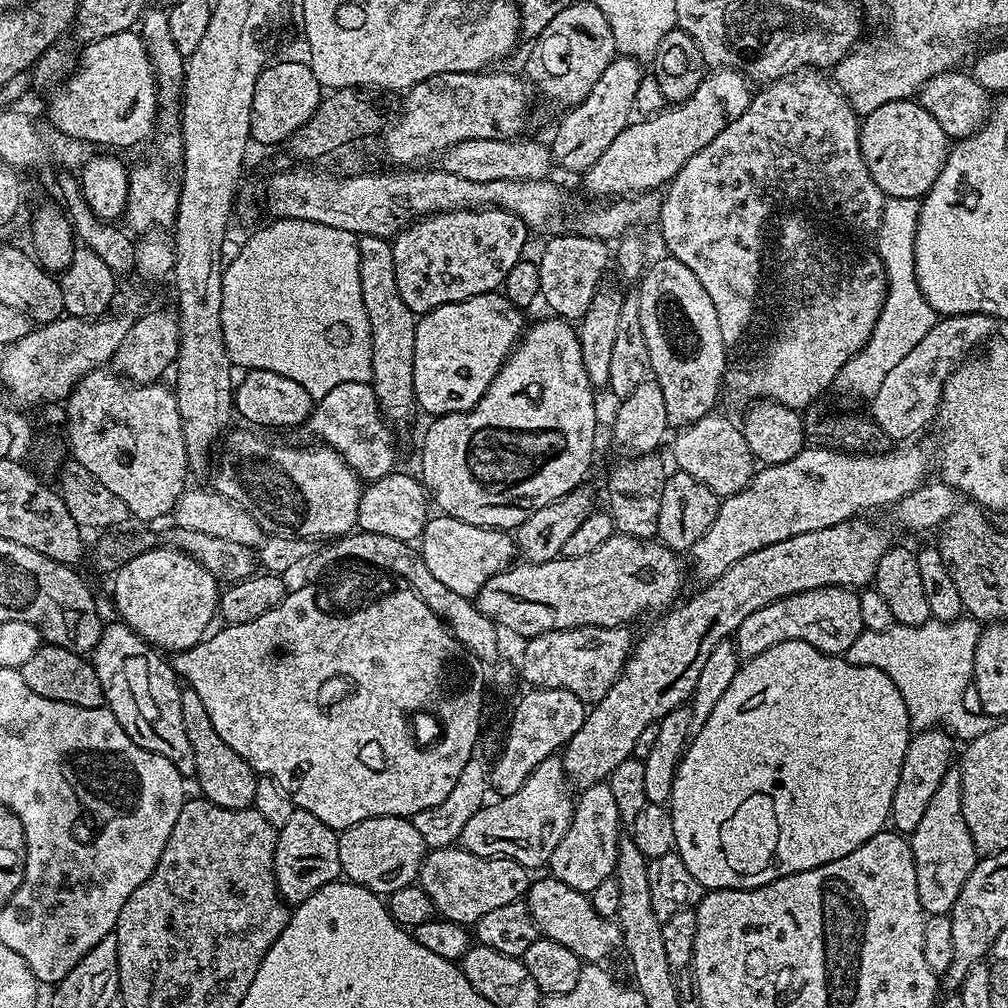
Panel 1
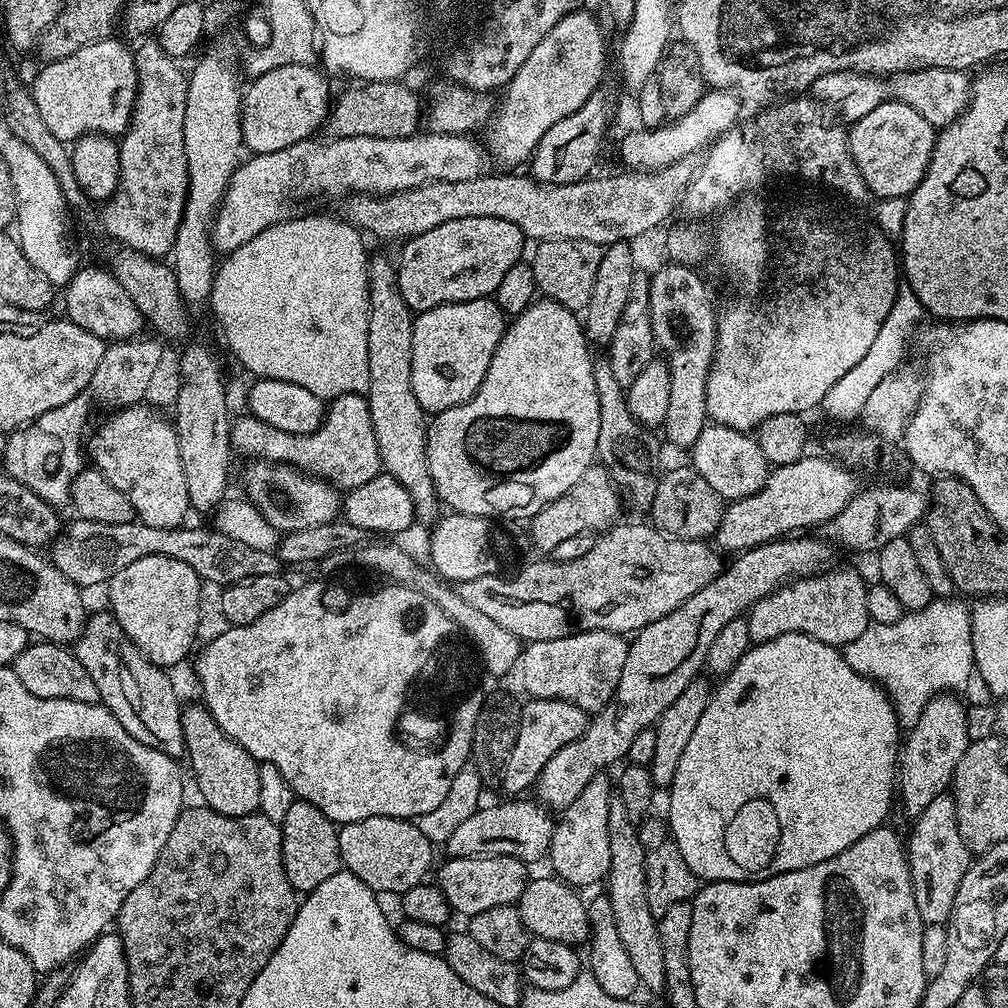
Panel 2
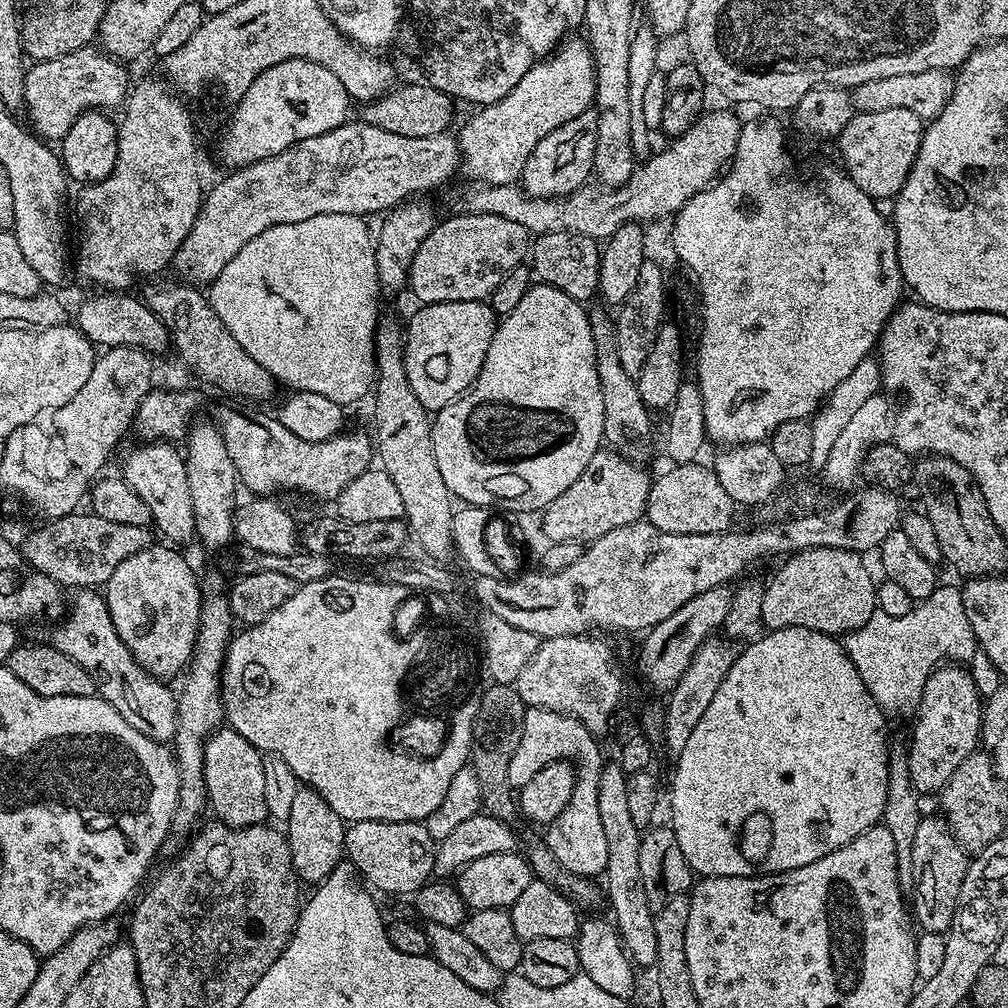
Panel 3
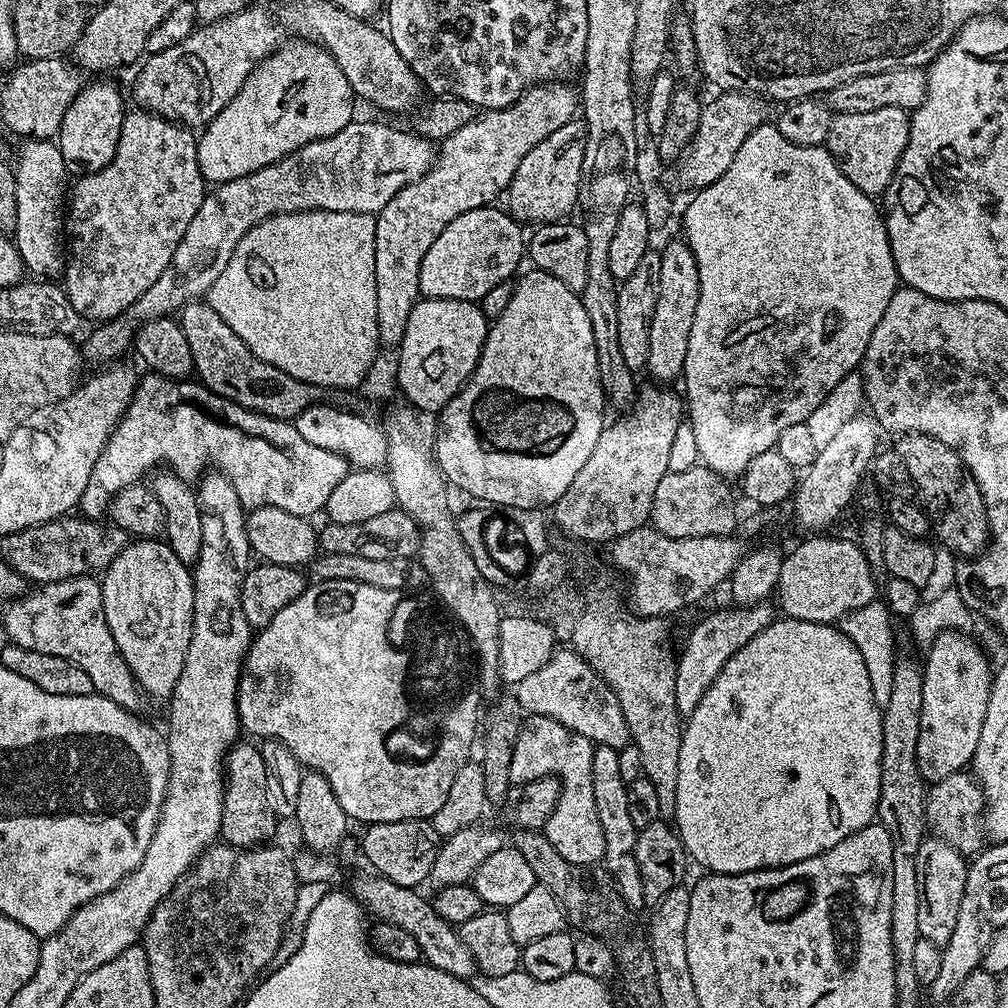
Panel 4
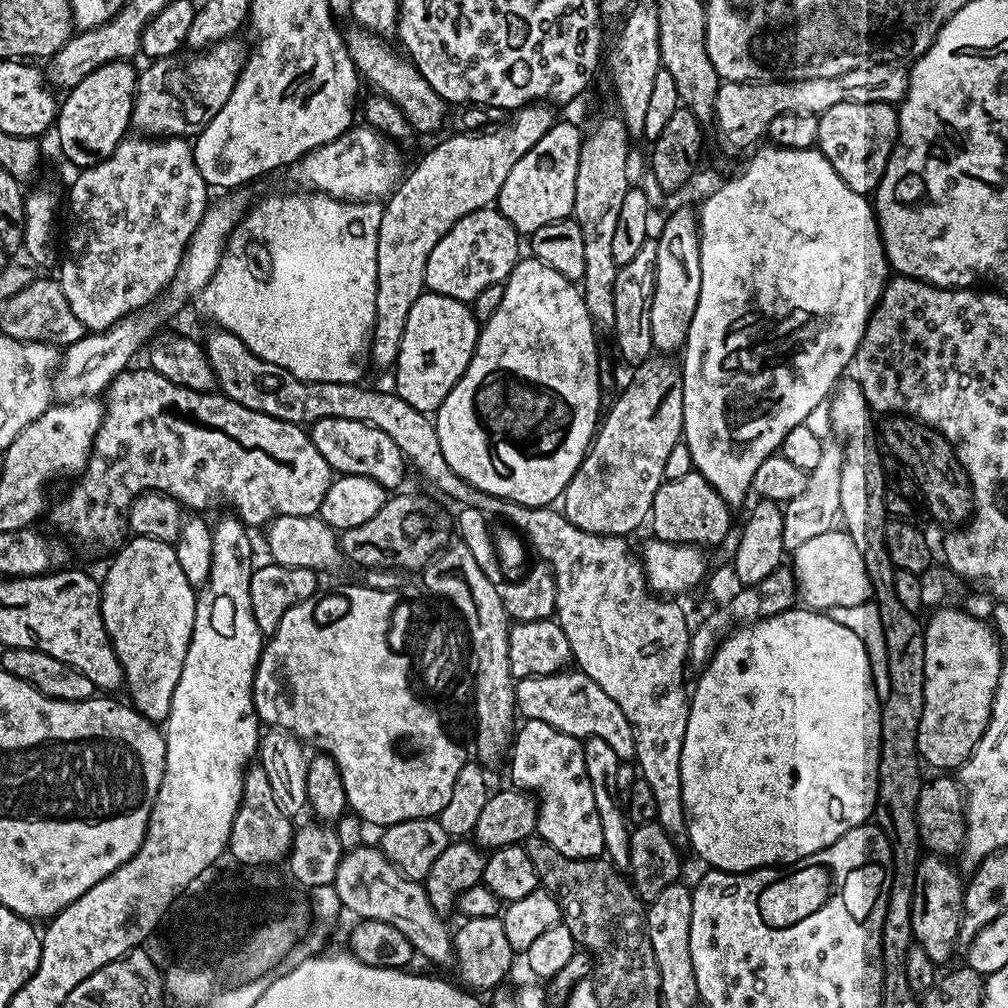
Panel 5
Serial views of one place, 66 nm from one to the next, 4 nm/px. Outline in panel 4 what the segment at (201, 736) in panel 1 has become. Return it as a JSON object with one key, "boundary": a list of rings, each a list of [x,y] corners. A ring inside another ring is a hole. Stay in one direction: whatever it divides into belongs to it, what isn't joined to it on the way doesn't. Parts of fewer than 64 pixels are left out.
{"boundary":[[[237,742],[229,749],[223,762],[223,775],[226,777],[224,785],[224,801],[222,802],[222,826],[220,836],[223,843],[232,845],[233,848],[254,848],[264,846],[276,832],[278,817],[268,801],[268,787],[266,786],[266,762],[262,758],[259,747],[255,743],[243,744]]]}

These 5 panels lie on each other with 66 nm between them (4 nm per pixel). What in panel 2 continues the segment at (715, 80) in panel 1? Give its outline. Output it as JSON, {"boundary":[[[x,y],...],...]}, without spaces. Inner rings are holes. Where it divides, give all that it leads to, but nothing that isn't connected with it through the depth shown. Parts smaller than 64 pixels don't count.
{"boundary":[[[727,90],[705,91],[703,98],[690,110],[690,114],[675,117],[671,122],[665,123],[659,128],[650,128],[642,132],[630,132],[623,137],[620,144],[620,156],[625,160],[627,167],[632,170],[655,170],[669,168],[692,157],[691,155],[713,141],[719,140],[724,133],[737,127],[740,116],[741,97]]]}

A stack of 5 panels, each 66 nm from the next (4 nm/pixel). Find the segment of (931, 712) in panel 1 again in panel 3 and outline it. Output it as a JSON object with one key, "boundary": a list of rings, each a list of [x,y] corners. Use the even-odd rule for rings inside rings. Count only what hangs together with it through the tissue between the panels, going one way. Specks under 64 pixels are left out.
{"boundary":[[[938,586],[928,600],[919,601],[910,610],[910,614],[902,614],[902,618],[890,618],[890,614],[882,614],[878,610],[864,626],[847,633],[842,643],[850,662],[854,662],[854,670],[858,670],[866,690],[870,690],[880,709],[889,717],[902,715],[912,718],[920,706],[922,690],[930,674],[947,661],[944,660],[947,656],[956,656],[959,652],[964,656],[977,655],[978,645],[972,622],[973,617],[968,616],[966,606],[962,606],[960,588],[954,586],[944,589],[944,586]]]}

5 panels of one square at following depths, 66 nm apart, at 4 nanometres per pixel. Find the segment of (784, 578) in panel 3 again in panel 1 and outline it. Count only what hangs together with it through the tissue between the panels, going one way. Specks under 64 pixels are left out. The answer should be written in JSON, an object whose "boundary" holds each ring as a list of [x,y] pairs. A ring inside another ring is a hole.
{"boundary":[[[819,588],[818,590],[806,590],[793,596],[782,598],[778,602],[770,602],[762,606],[762,610],[754,610],[738,626],[734,634],[736,653],[741,661],[753,660],[762,650],[770,650],[770,646],[778,646],[778,642],[810,642],[819,652],[827,652],[829,656],[844,656],[854,646],[854,638],[858,638],[864,631],[862,614],[858,607],[859,595],[851,588]]]}

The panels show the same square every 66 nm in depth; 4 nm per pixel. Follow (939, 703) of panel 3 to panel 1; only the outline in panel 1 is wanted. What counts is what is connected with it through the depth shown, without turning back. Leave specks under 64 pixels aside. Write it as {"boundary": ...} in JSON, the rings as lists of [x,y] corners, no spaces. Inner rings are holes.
{"boundary":[[[939,727],[929,728],[927,732],[917,732],[909,740],[906,758],[902,758],[898,786],[894,790],[892,803],[890,824],[895,831],[910,834],[918,826],[918,822],[922,822],[922,814],[926,814],[930,798],[934,798],[938,786],[942,786],[942,778],[946,778],[949,768],[953,767],[952,743],[953,737]]]}

